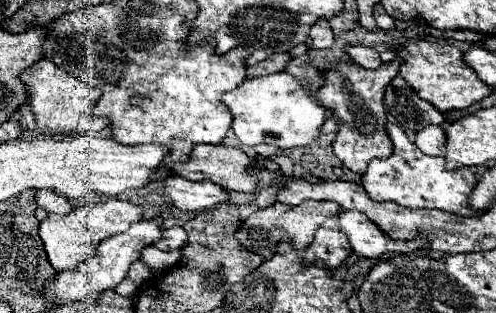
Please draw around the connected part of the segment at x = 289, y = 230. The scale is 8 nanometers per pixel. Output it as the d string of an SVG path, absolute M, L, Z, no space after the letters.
M309 200L309 202L303 202L301 206L289 206L289 204L275 202L265 210L253 212L237 230L237 240L241 244L245 244L251 252L261 254L263 258L273 256L281 242L291 242L293 248L305 250L313 242L313 234L323 224L323 220L339 214L339 210L341 210L341 206L335 202L313 202L313 200Z

